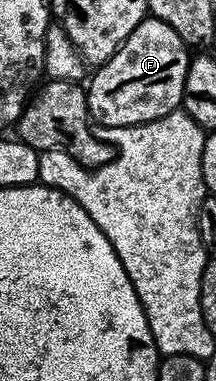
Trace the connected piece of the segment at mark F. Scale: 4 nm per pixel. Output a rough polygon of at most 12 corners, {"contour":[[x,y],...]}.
{"contour":[[145,16],[85,98],[110,129],[178,112],[189,46]]}

